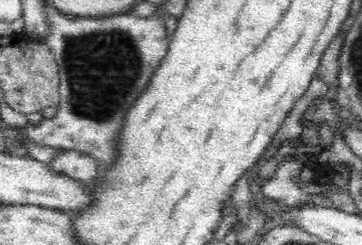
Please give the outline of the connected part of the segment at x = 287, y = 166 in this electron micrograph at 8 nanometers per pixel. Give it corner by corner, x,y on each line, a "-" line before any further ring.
283,161
275,170
273,178
261,187
261,195
278,201
281,205
310,205
313,195
303,192
295,182
305,165
298,161

